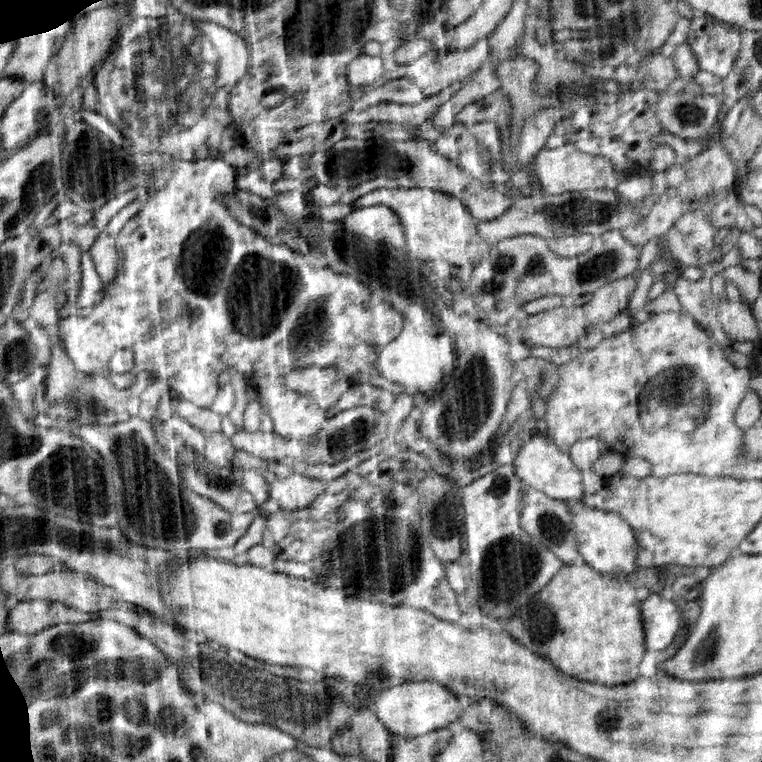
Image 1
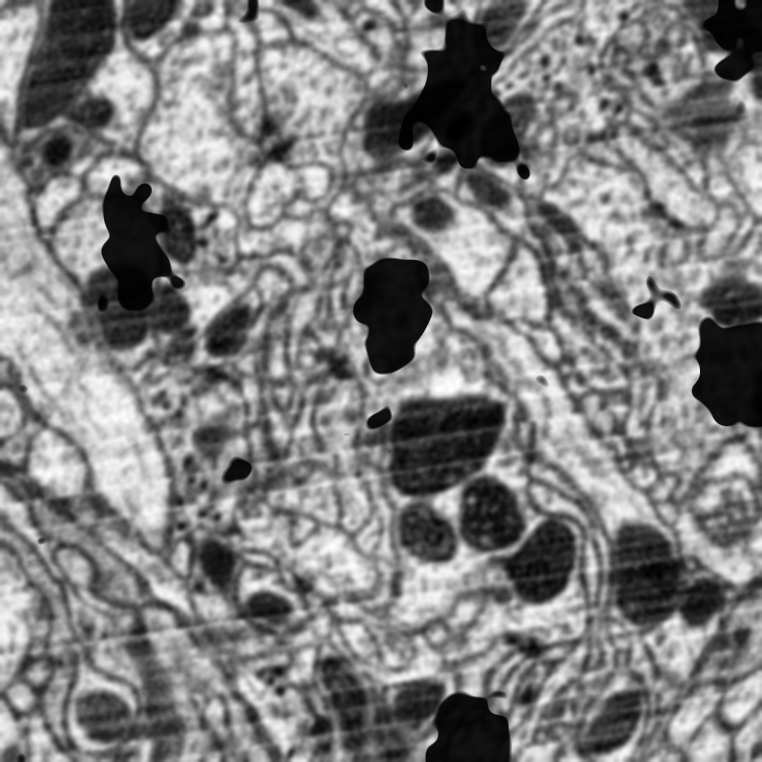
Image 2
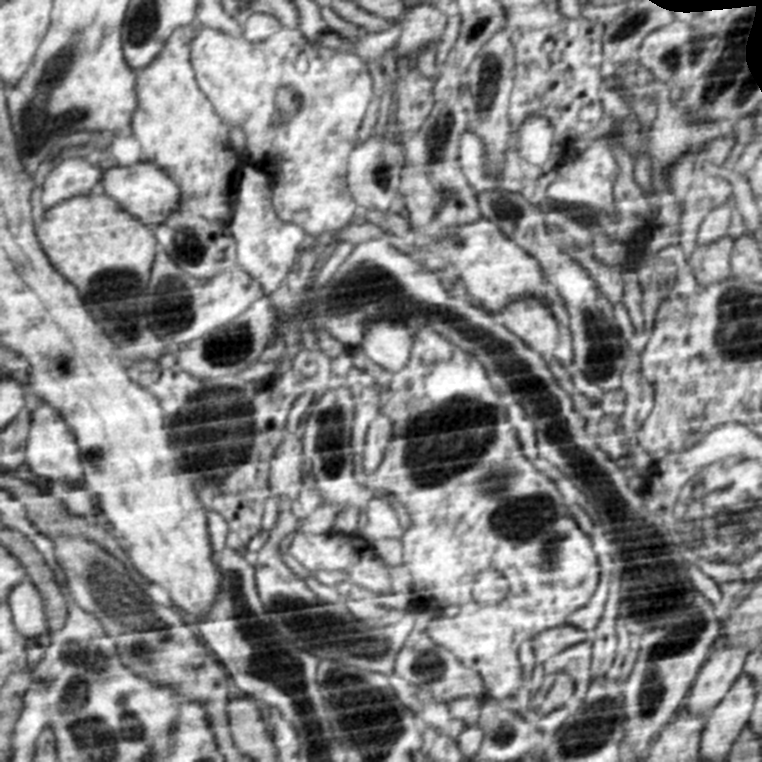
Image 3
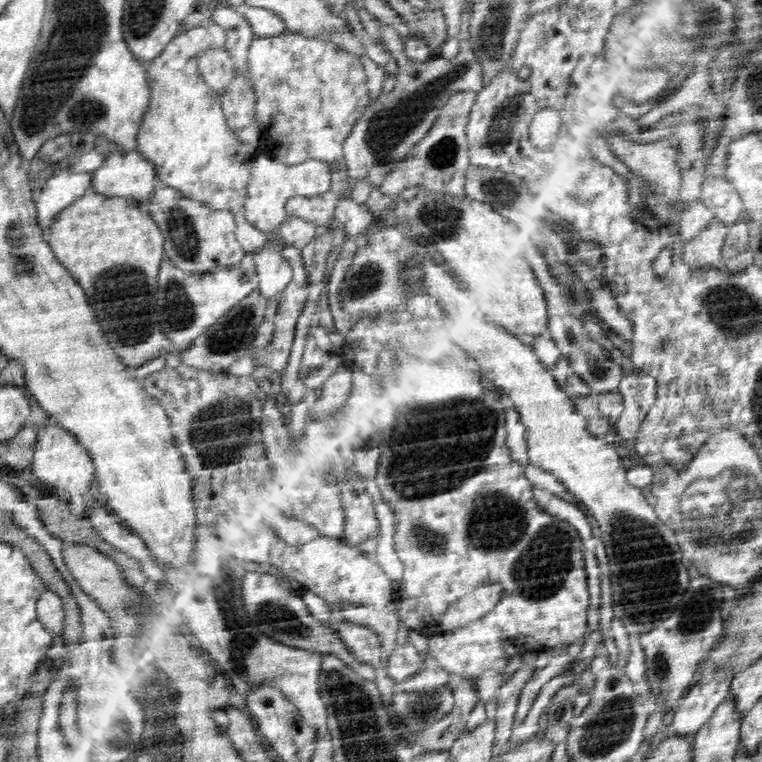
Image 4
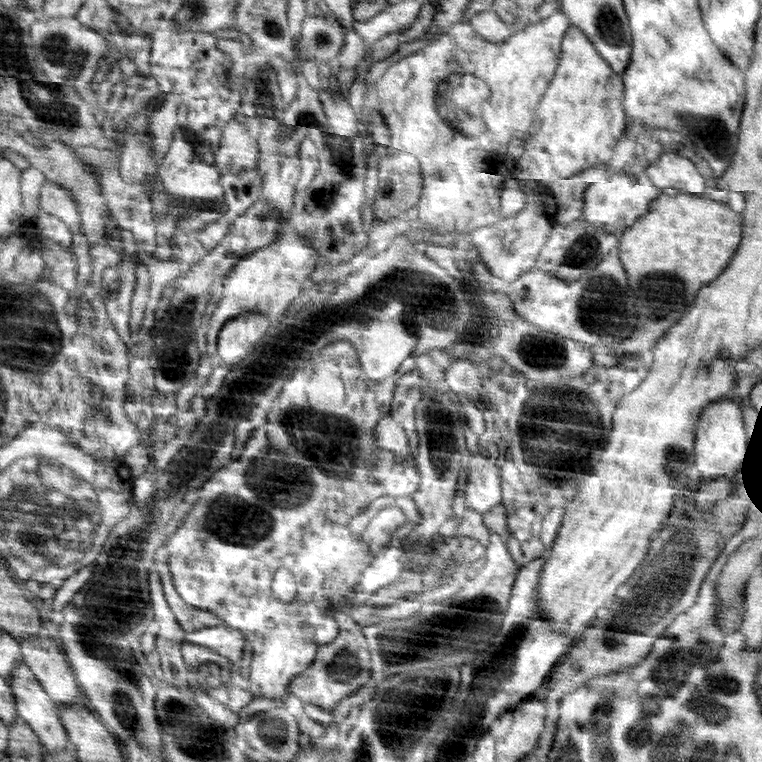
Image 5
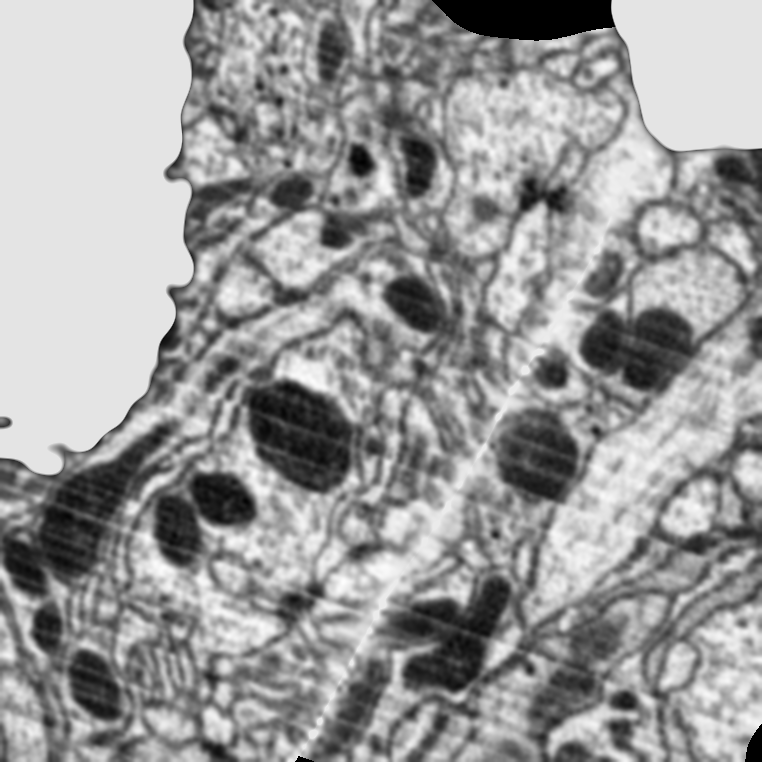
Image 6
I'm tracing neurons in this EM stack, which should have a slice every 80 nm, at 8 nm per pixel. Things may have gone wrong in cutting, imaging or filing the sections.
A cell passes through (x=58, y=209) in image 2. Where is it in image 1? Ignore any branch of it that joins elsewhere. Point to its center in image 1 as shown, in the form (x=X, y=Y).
(x=659, y=617)

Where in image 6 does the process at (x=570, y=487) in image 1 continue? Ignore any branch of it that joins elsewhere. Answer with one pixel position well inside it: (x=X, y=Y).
(x=511, y=292)

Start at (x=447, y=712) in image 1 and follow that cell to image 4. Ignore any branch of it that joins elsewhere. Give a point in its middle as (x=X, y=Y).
(x=60, y=464)

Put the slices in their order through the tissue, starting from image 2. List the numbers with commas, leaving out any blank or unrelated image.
2, 4, 6, 3, 5, 1

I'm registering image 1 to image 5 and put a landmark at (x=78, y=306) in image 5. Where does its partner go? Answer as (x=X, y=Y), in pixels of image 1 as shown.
(x=374, y=57)

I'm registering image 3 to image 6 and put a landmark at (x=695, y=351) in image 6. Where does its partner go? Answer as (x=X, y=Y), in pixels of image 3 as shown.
(x=81, y=299)

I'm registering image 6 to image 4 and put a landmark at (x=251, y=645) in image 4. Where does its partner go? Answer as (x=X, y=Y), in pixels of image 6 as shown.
(x=462, y=647)

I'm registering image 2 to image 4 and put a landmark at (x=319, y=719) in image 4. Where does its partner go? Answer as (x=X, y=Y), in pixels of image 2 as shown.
(x=317, y=711)

